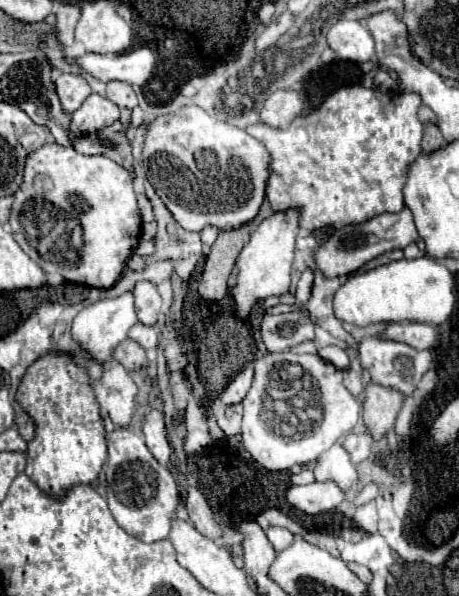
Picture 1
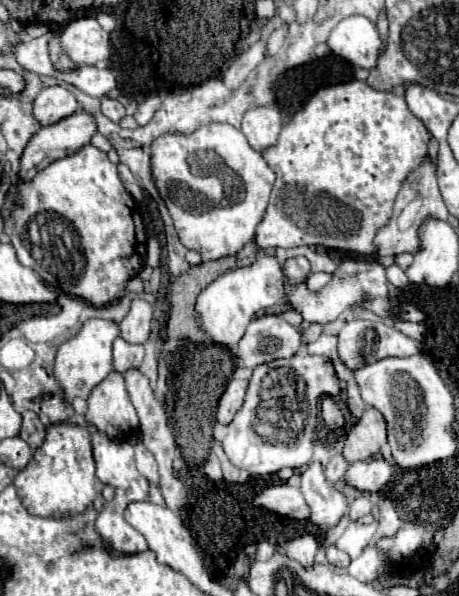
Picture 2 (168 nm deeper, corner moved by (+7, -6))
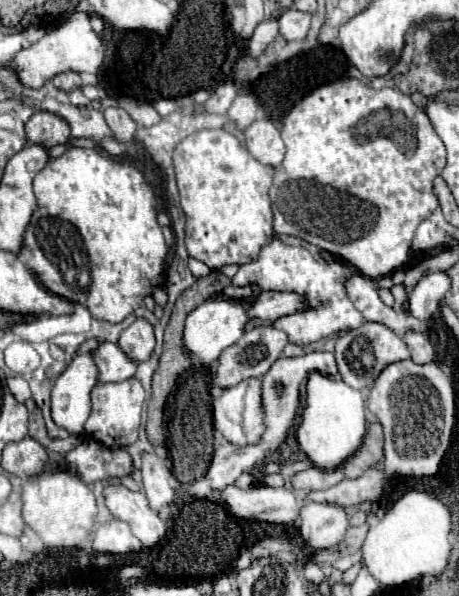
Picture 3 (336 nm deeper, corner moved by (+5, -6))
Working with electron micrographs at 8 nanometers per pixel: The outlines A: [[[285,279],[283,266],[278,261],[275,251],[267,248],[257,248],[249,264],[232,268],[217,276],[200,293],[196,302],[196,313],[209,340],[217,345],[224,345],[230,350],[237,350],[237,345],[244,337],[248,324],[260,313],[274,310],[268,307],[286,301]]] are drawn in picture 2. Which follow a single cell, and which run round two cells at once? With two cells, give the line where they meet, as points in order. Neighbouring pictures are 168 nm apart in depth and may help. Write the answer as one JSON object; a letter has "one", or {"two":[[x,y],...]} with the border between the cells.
{"A":"one"}

